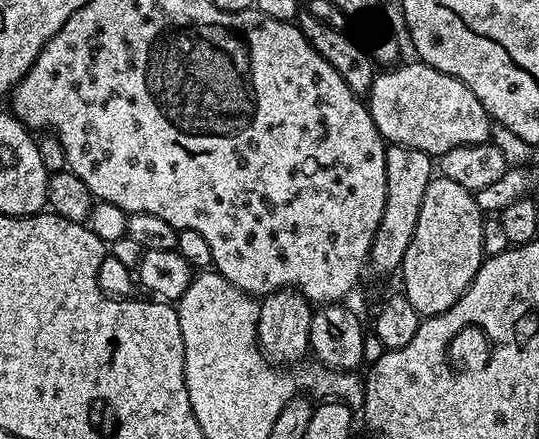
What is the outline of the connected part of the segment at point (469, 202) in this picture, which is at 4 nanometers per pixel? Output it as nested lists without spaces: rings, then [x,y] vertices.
[[[436,175],[425,190],[425,198],[421,198],[421,214],[417,214],[417,230],[413,230],[413,238],[409,242],[409,250],[405,250],[405,258],[401,269],[403,276],[402,295],[413,302],[420,317],[436,316],[449,310],[465,294],[465,290],[473,282],[477,270],[485,259],[481,246],[481,226],[485,214],[478,208],[472,189],[466,184],[458,185],[441,175]]]

